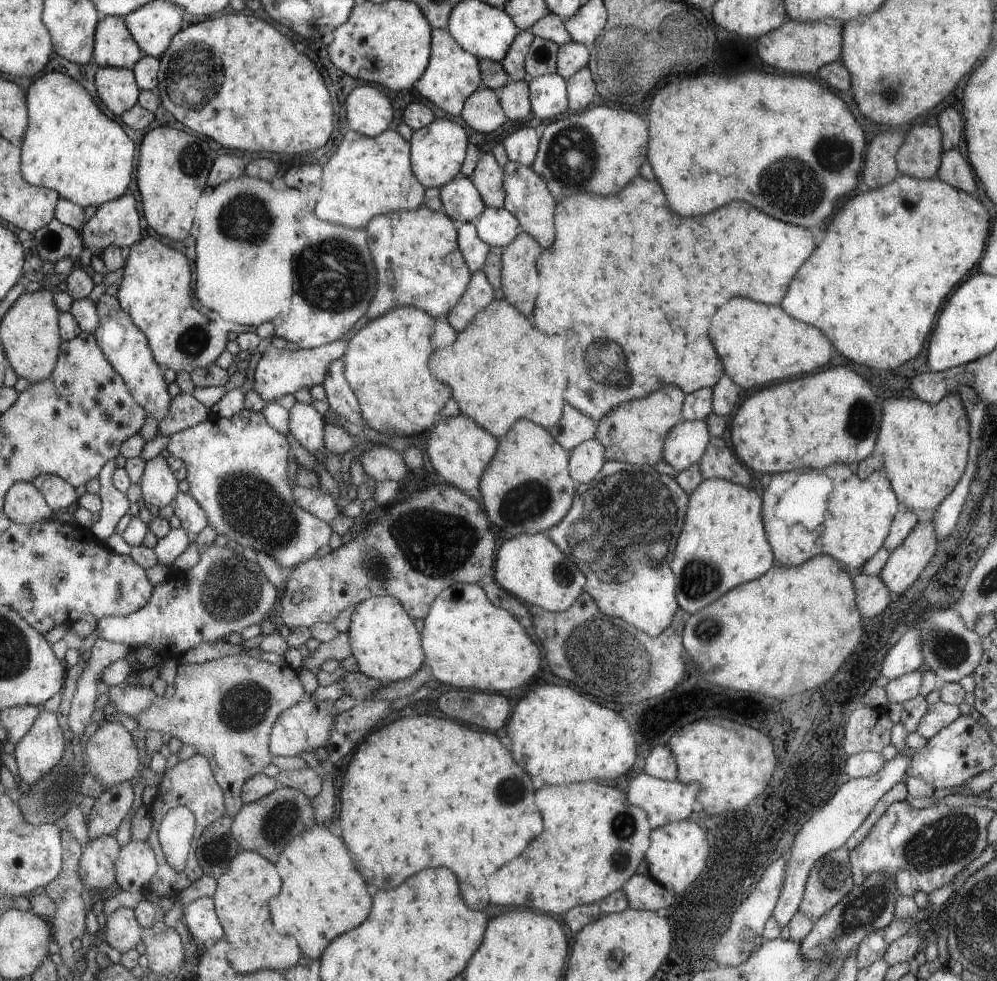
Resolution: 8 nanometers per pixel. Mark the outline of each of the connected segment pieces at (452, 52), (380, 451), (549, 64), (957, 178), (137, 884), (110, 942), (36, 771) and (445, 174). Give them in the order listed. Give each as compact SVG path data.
M433 28L432 59L425 75L414 86L416 92L424 100L430 100L433 106L444 110L446 114L460 116L465 103L482 86L480 60L477 59L477 56L464 50L445 28Z
M376 444L372 448L366 449L358 459L364 472L376 483L382 481L398 483L407 476L409 471L400 452L382 444Z
M535 37L526 56L525 72L532 77L557 73L558 50L554 42Z
M958 149L942 154L942 164L940 164L937 178L946 182L946 184L950 184L956 190L962 190L966 194L977 196L978 188L976 188L973 169Z
M132 840L121 847L114 866L116 884L130 892L146 892L148 882L158 871L154 850L148 842L138 840Z
M118 908L107 916L105 945L125 953L142 939L143 929L132 908Z
M42 707L33 729L16 746L20 777L32 786L50 773L64 758L64 732L56 714Z
M448 118L439 119L421 130L414 131L410 139L411 170L414 177L426 188L442 187L453 181L460 176L465 155L468 153L466 144L466 130Z

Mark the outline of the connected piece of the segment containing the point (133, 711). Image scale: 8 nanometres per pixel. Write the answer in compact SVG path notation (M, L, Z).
M125 682L110 687L110 699L108 706L115 710L116 714L126 714L136 718L144 708L150 706L150 702L157 696L152 686L130 686Z

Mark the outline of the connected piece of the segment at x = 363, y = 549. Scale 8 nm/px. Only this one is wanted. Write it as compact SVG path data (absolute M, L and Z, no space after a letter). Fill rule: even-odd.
M438 484L412 494L411 497L396 502L390 508L380 511L381 518L372 522L364 530L358 532L350 544L332 550L328 556L310 558L300 566L292 568L288 574L286 588L281 592L283 603L282 620L290 629L304 626L311 628L317 622L334 622L339 614L356 603L373 597L392 596L413 618L424 619L433 607L434 600L442 590L447 590L457 583L474 583L485 590L485 594L494 602L494 606L508 610L514 618L521 622L525 630L533 630L533 616L530 615L530 604L510 595L494 578L494 556L496 556L496 536L492 534L492 526L488 524L488 516L484 514L482 504L465 492L453 486ZM300 590L300 604L293 602L294 594Z

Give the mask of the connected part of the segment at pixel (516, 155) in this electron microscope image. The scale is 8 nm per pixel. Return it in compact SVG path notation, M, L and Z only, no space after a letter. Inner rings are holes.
M536 124L512 132L504 140L504 149L509 161L531 167L536 158L540 139Z

